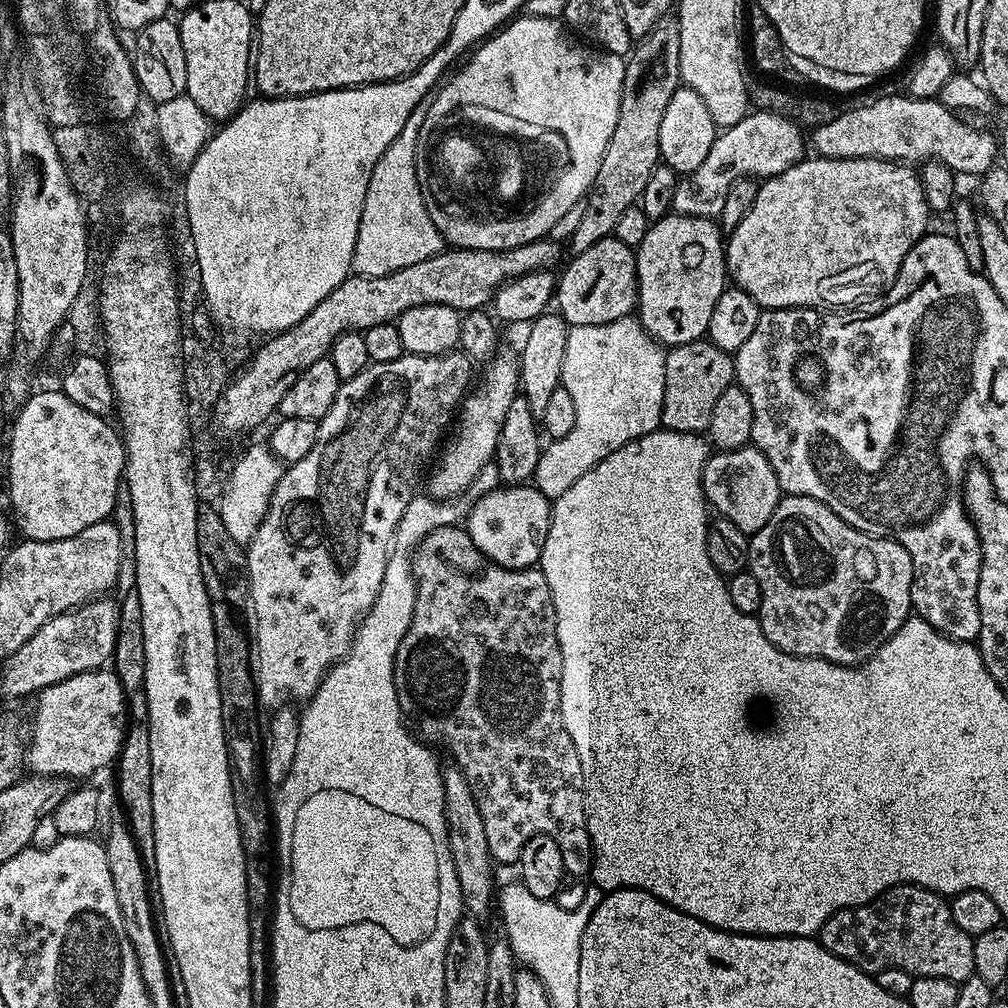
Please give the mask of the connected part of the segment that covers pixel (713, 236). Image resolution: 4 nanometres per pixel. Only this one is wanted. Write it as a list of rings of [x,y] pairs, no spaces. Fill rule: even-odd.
[[[669,214],[655,221],[634,249],[638,319],[659,344],[694,342],[707,333],[714,302],[726,287],[726,240],[720,232],[715,219]]]

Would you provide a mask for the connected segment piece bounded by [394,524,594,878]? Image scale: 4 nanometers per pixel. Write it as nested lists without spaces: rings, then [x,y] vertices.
[[[447,524],[424,536],[412,558],[412,572],[416,575],[416,601],[414,614],[406,634],[397,646],[394,658],[394,690],[398,694],[398,706],[407,723],[418,733],[421,741],[429,745],[441,744],[452,755],[451,763],[460,769],[466,778],[474,798],[478,802],[478,811],[482,814],[482,823],[486,825],[486,846],[490,850],[493,861],[497,865],[515,865],[520,859],[520,851],[535,836],[549,836],[558,842],[562,850],[564,871],[584,878],[591,873],[594,853],[592,839],[588,833],[588,814],[584,794],[584,771],[578,758],[578,750],[574,750],[574,742],[570,734],[566,734],[566,726],[562,722],[562,650],[558,646],[556,633],[556,615],[554,602],[550,594],[550,586],[546,582],[539,567],[503,568],[498,566],[470,538],[463,527]]]

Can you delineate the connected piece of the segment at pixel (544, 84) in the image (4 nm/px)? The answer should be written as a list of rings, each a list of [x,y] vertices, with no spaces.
[[[520,14],[511,22],[505,23],[495,34],[488,36],[443,81],[442,87],[431,97],[432,105],[430,105],[431,100],[427,105],[424,121],[418,134],[416,177],[420,183],[420,193],[424,199],[426,210],[432,215],[434,226],[438,226],[438,230],[444,235],[445,241],[449,245],[458,248],[477,248],[478,250],[501,252],[507,248],[517,248],[535,240],[543,240],[554,226],[554,222],[562,217],[570,209],[570,206],[587,197],[589,188],[595,182],[595,175],[598,174],[603,155],[606,154],[607,143],[610,142],[617,125],[625,63],[625,57],[613,52],[605,52],[591,43],[577,38],[560,20]]]

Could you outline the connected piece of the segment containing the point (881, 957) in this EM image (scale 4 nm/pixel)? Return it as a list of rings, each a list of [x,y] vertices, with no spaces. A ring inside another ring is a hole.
[[[895,884],[868,904],[838,910],[820,927],[818,939],[830,954],[869,974],[881,972],[883,968],[901,968],[912,973],[913,977],[933,976],[957,982],[968,980],[974,974],[973,937],[967,936],[956,925],[949,901],[945,897],[916,884]]]

